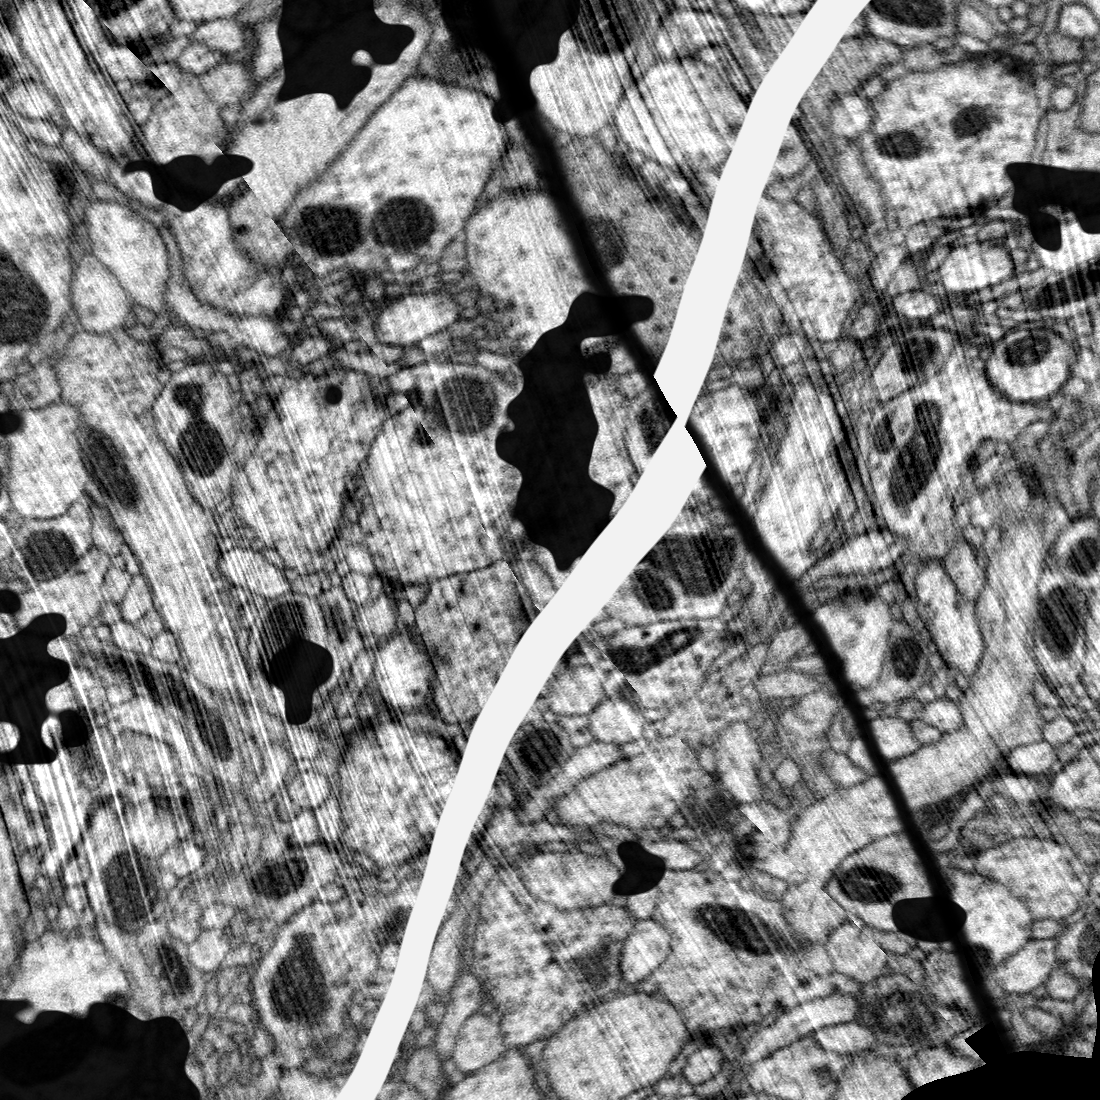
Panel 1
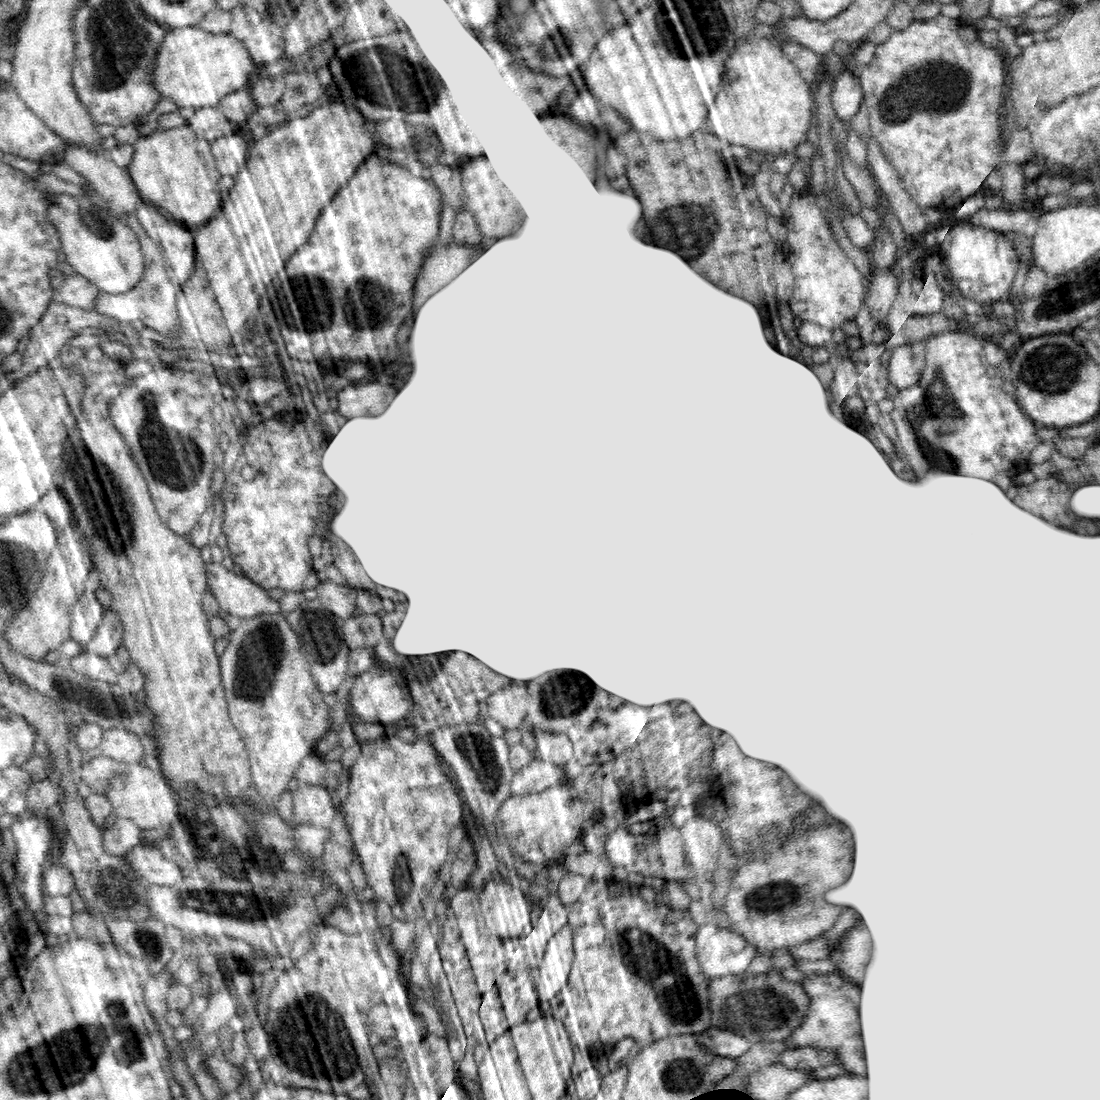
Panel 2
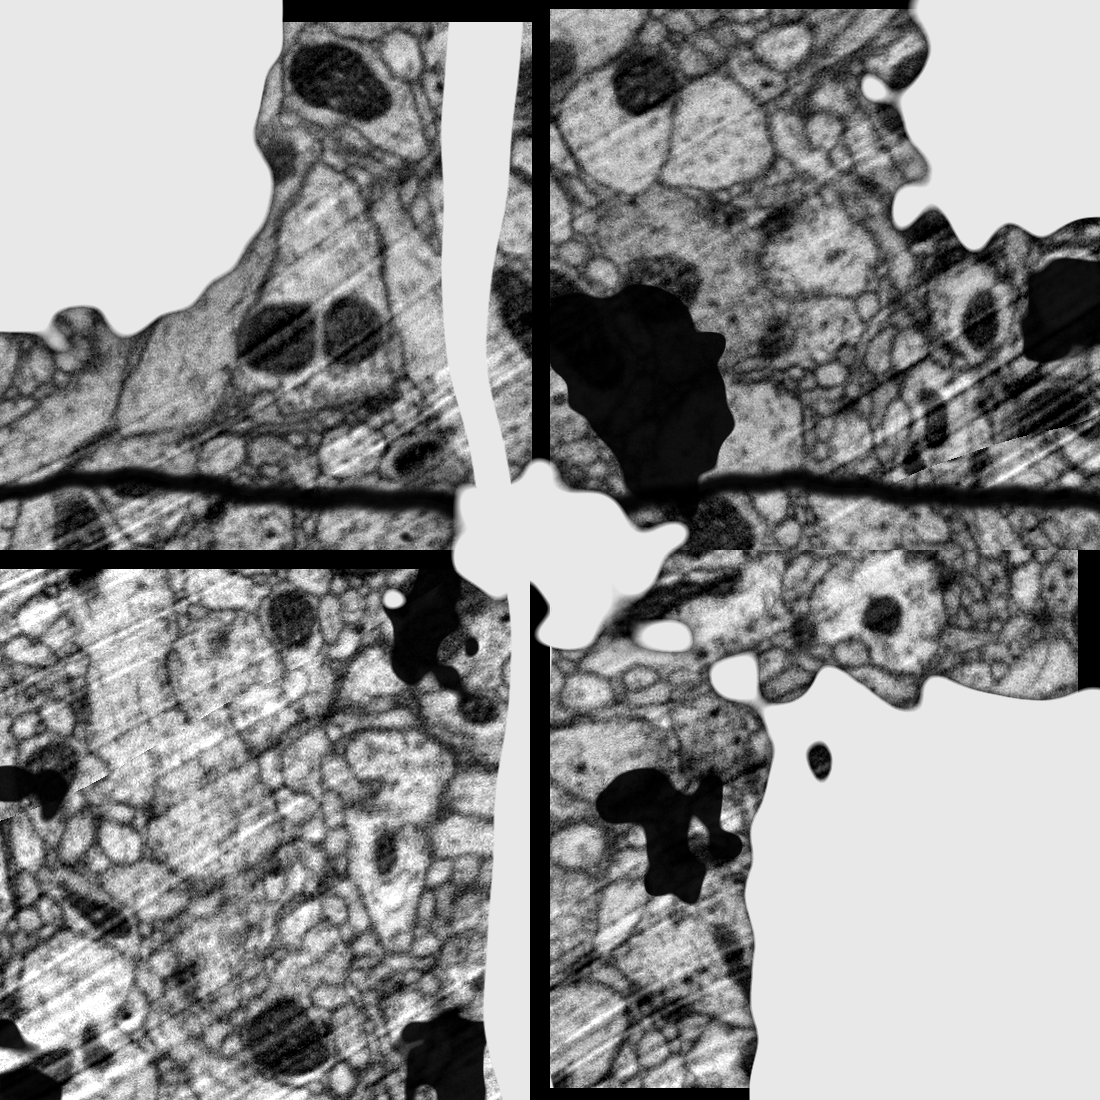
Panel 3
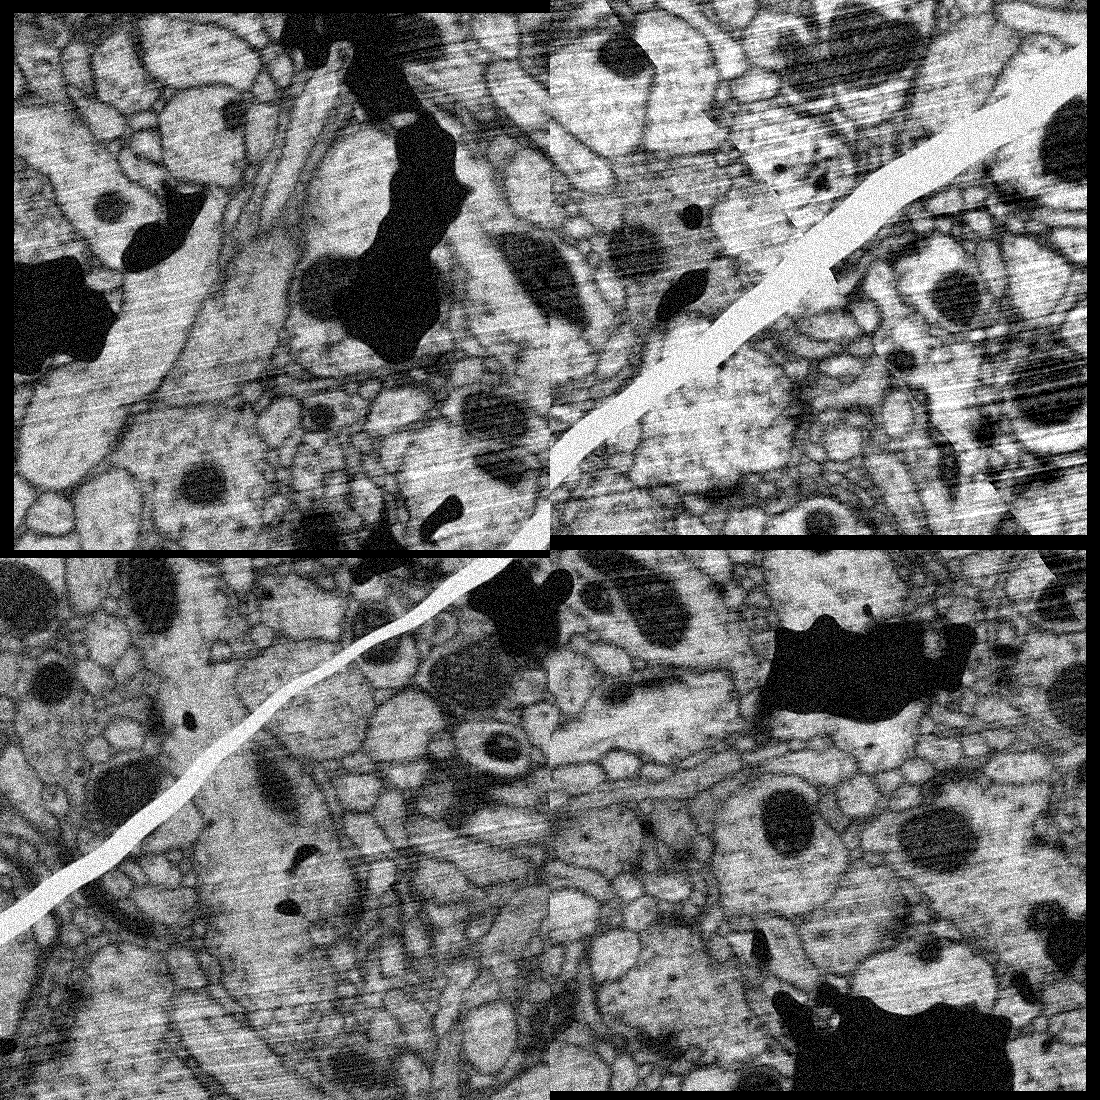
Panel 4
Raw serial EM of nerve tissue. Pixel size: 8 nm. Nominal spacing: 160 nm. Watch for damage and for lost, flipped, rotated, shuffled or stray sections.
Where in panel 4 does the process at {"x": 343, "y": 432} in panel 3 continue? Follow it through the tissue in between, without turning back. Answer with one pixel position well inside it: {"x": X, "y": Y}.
{"x": 394, "y": 408}

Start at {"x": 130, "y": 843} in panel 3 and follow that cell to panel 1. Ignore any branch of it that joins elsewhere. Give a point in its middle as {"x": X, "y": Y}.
{"x": 184, "y": 859}

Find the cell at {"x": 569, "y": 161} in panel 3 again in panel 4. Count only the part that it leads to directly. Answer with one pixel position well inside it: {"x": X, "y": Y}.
{"x": 528, "y": 103}

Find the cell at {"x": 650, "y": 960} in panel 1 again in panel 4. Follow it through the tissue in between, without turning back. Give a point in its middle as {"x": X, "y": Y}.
{"x": 613, "y": 954}

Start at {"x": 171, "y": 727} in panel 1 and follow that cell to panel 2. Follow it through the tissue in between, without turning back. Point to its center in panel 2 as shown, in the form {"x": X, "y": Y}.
{"x": 121, "y": 745}

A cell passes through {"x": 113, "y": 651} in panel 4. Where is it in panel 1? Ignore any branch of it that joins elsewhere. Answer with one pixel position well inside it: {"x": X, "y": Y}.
{"x": 117, "y": 581}

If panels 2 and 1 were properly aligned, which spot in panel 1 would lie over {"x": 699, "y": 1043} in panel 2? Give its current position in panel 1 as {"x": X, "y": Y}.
{"x": 839, "y": 1039}

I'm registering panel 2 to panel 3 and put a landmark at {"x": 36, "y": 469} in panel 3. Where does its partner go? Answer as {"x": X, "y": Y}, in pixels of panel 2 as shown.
{"x": 69, "y": 409}

